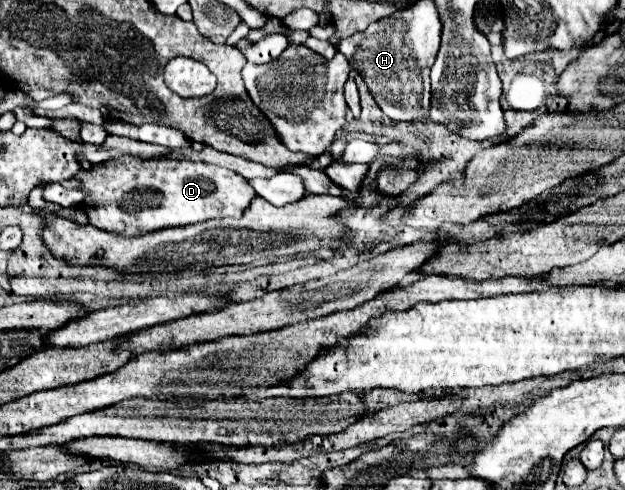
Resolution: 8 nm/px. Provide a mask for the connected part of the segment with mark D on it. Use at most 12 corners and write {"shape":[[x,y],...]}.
{"shape":[[189,160],[83,170],[89,224],[129,238],[241,218],[253,186]]}

